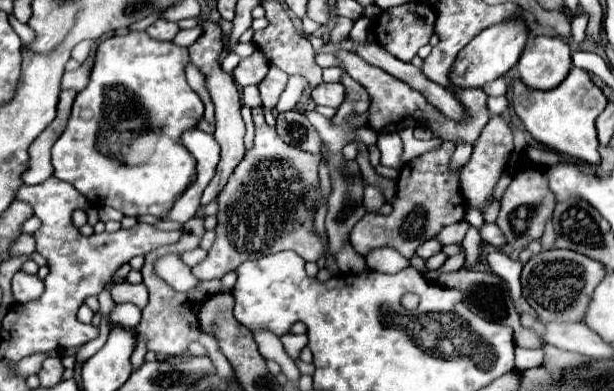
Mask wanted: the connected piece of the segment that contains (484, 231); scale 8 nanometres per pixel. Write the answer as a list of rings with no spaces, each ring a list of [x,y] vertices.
[[[483,224],[483,228],[481,228],[481,238],[485,240],[485,242],[489,242],[491,246],[495,246],[495,248],[505,248],[505,236],[503,236],[503,232],[499,230],[499,226],[497,224]]]

